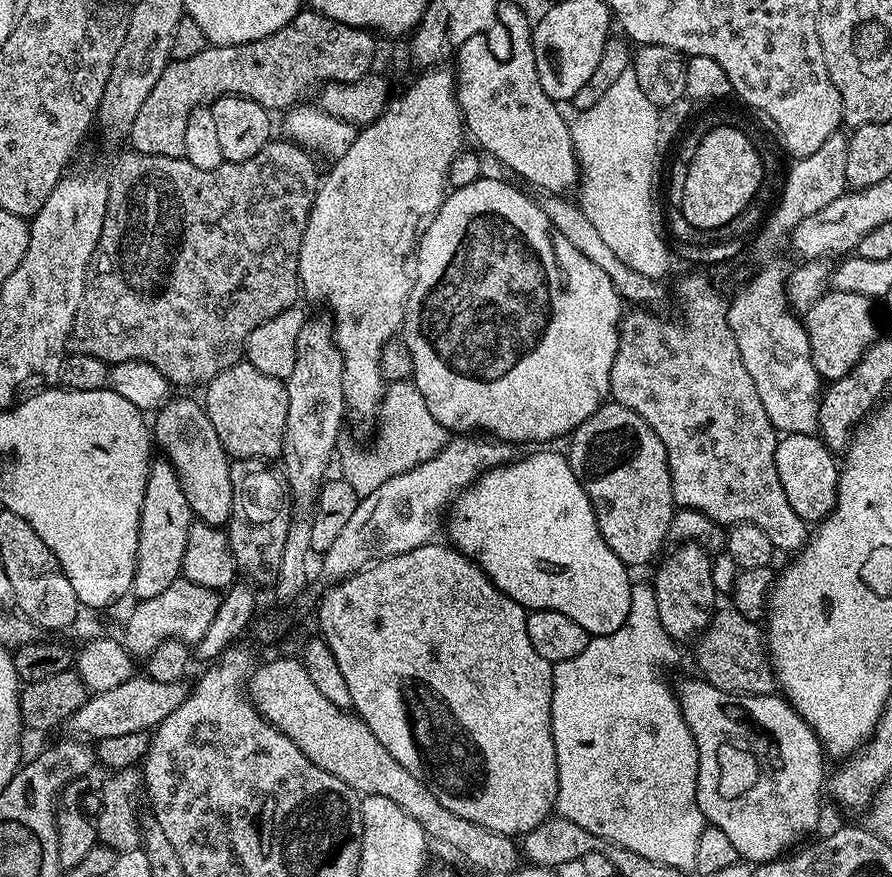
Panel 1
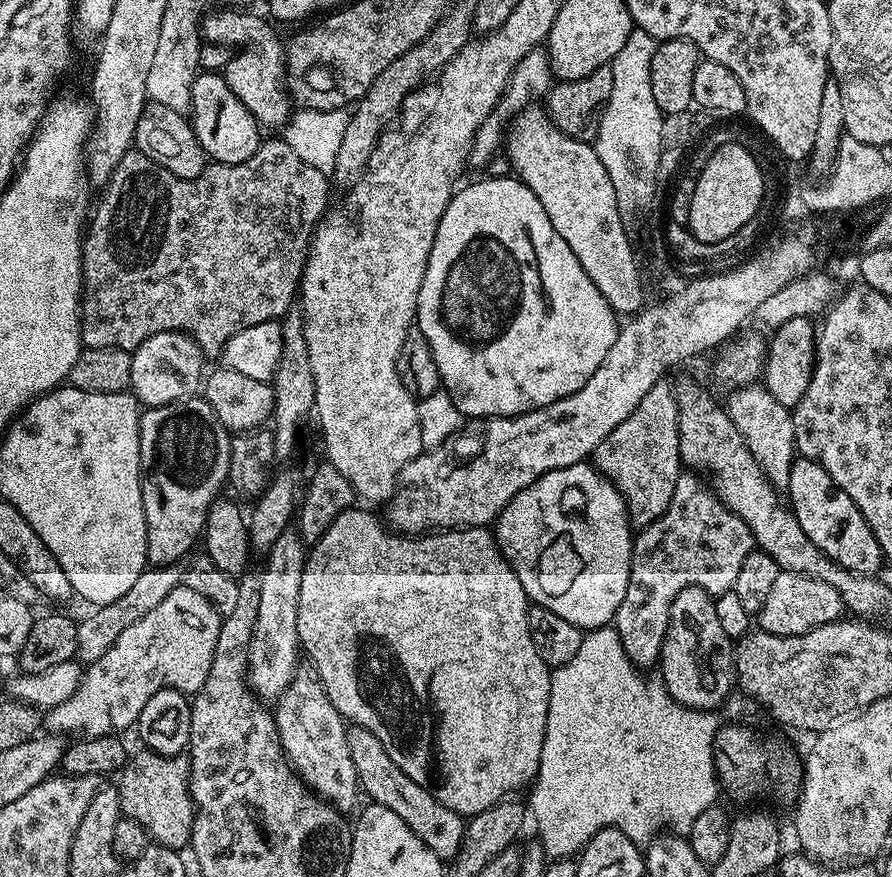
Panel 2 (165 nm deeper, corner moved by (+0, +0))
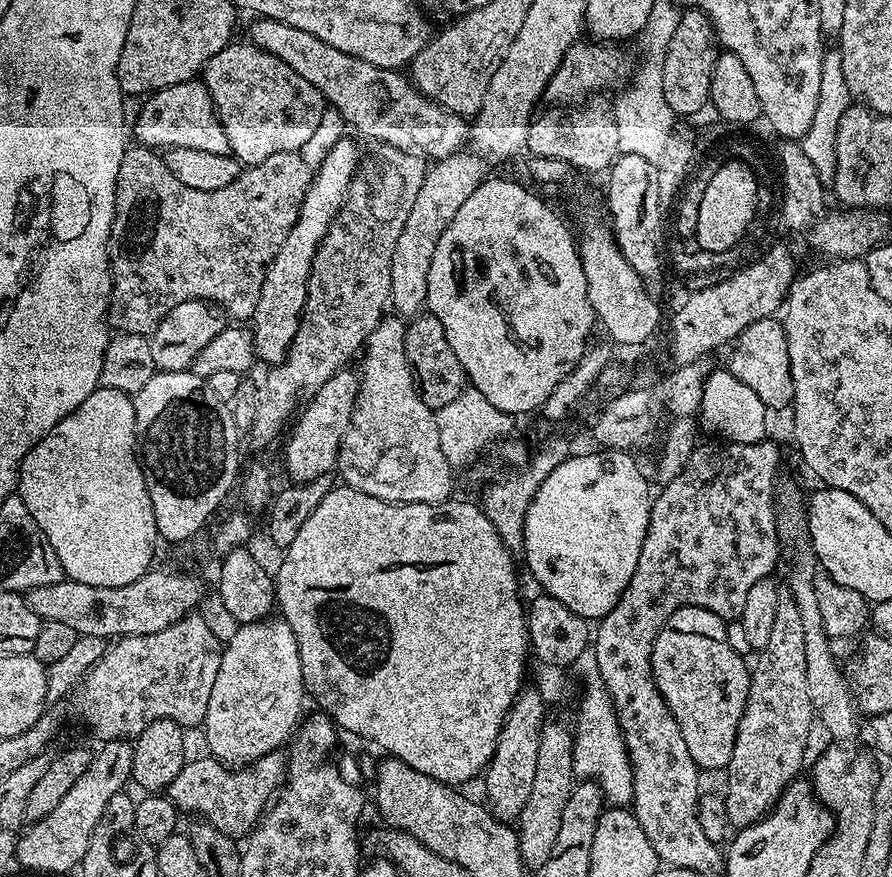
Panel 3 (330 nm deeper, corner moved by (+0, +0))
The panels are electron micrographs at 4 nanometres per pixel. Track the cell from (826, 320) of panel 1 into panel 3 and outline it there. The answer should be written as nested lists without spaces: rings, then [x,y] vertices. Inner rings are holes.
[[[768,316],[747,325],[735,338],[731,348],[732,353],[729,354],[726,364],[727,371],[732,372],[734,378],[738,378],[738,382],[750,386],[750,390],[754,390],[758,398],[762,398],[762,402],[769,410],[787,409],[794,398],[794,382],[783,323]]]

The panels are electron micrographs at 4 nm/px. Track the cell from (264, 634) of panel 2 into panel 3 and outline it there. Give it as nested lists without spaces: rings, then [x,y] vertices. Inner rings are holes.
[[[282,618],[272,619],[241,624],[238,634],[234,634],[234,638],[230,638],[222,648],[222,662],[218,678],[214,678],[214,690],[210,690],[210,706],[206,706],[202,731],[208,743],[207,751],[229,766],[248,766],[266,754],[277,751],[281,747],[280,743],[284,739],[285,743],[295,733],[302,719],[300,707],[306,701],[306,689],[298,642],[287,622]]]

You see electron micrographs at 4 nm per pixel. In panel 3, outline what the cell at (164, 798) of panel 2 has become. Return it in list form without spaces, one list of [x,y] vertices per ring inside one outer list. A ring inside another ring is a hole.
[[[277,750],[255,761],[256,776],[252,770],[241,770],[229,766],[211,755],[203,754],[197,760],[189,759],[178,770],[178,778],[170,782],[166,795],[181,813],[193,812],[193,817],[213,824],[222,834],[233,838],[247,837],[260,823],[260,817],[269,807],[270,801],[279,793],[288,775],[288,757]]]

